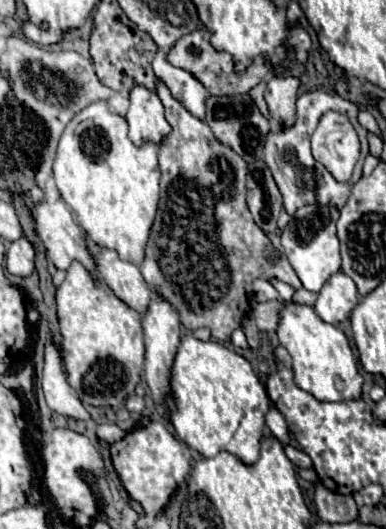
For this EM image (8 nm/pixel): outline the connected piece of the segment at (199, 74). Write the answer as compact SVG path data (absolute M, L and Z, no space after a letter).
M197 29L193 33L189 33L189 35L179 37L177 43L169 49L167 61L173 67L179 67L183 71L189 71L197 81L203 83L203 87L207 89L207 93L209 95L215 95L215 97L247 93L251 87L255 87L257 83L261 83L267 77L267 73L269 73L269 67L263 65L263 59L255 59L255 63L253 63L253 67L249 67L249 71L235 73L233 71L233 61L229 59L229 55L213 51L213 47L209 43L209 33L205 29Z

